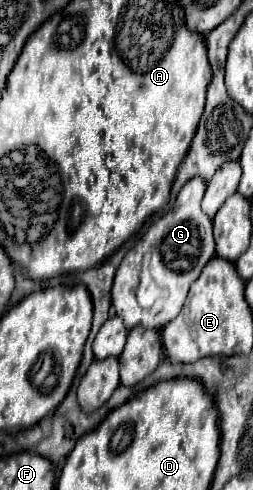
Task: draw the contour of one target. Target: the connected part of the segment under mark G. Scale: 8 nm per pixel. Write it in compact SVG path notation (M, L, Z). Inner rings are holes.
M201 178L189 180L169 214L161 216L151 228L145 232L141 242L127 252L123 258L115 282L111 288L111 302L115 306L117 316L123 318L125 328L131 330L135 326L145 328L163 328L169 320L173 320L187 298L189 286L193 280L201 274L203 266L215 256L215 240L211 232L211 218L201 210L201 200L205 194L207 184ZM145 254L151 254L151 276L155 280L155 286L149 292L149 302L139 302L139 284L141 284L141 260Z

